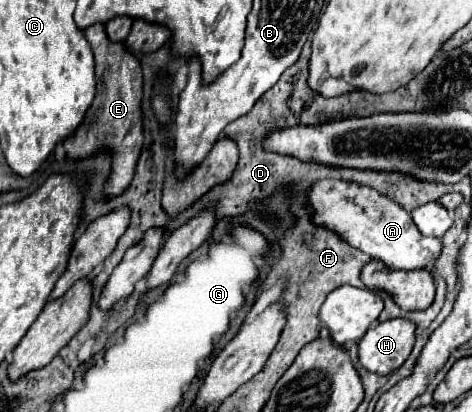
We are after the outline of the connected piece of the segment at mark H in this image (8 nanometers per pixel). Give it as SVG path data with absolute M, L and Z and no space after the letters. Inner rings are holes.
M405 318L379 322L359 340L359 362L377 374L395 372L411 354L415 324Z

